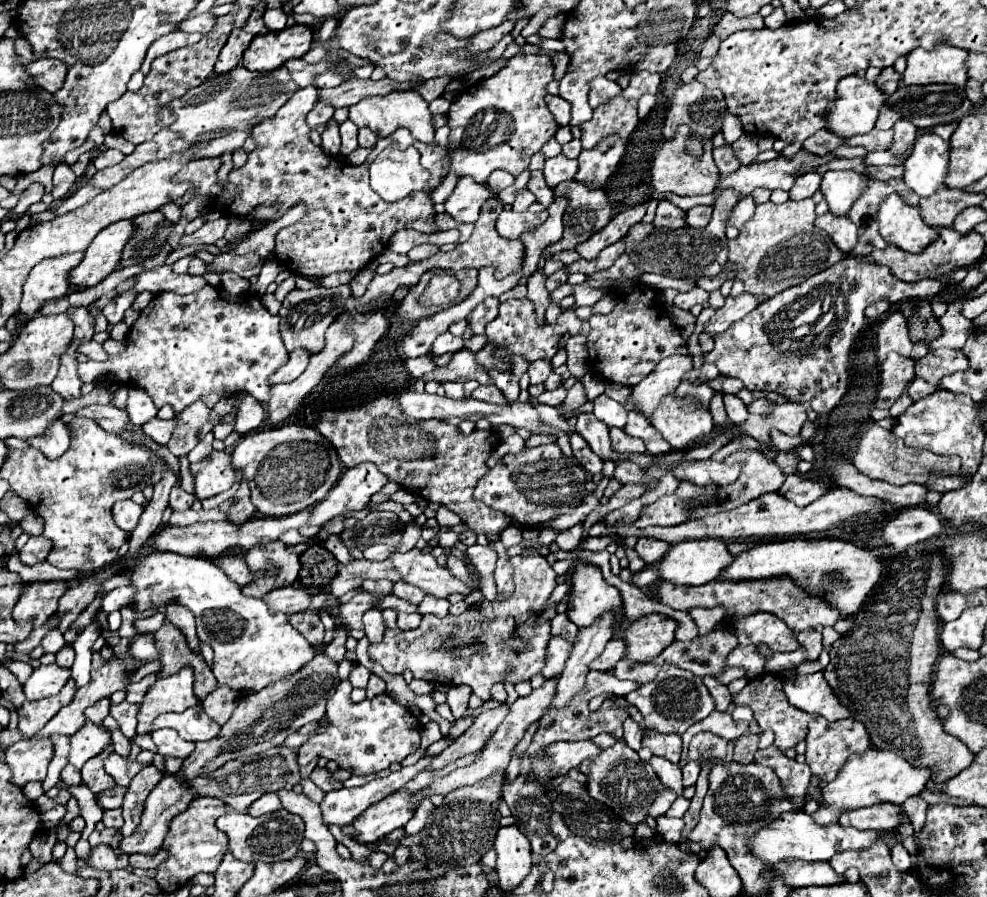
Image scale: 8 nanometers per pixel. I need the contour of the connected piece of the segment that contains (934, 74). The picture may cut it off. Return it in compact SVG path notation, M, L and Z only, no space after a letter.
M938 45L932 51L914 49L912 53L908 53L906 59L906 85L952 83L962 87L968 81L968 51L964 49L950 45Z

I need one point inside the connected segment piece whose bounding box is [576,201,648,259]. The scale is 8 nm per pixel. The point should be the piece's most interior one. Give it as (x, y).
(617, 227)

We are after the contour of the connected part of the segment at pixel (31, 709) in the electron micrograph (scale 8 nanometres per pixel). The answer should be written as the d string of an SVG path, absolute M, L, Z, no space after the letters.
M70 679L58 695L46 697L46 699L40 699L34 703L24 703L18 709L18 715L20 715L18 729L22 731L22 735L28 739L34 737L34 733L38 733L64 705L68 705L72 701L74 693L76 693L76 685L74 685L74 679Z

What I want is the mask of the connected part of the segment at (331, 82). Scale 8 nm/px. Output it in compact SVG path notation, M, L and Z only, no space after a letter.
M328 71L314 77L314 86L317 88L334 88L344 82L344 79L333 71Z

